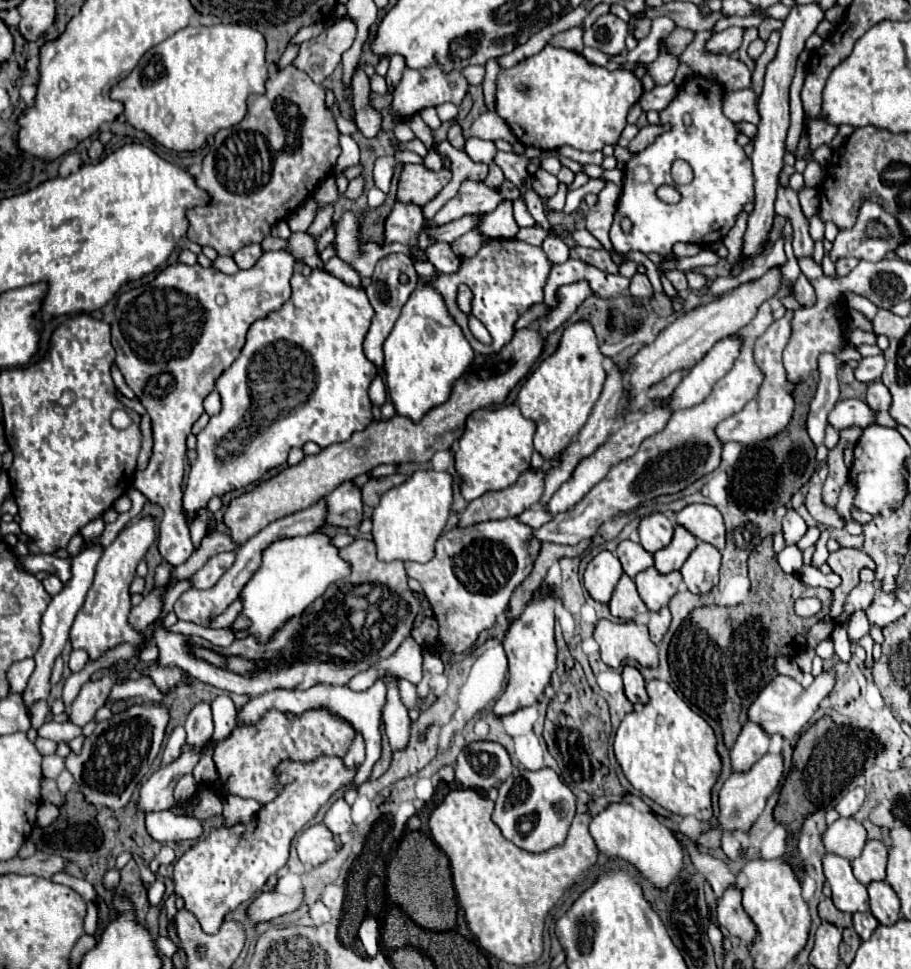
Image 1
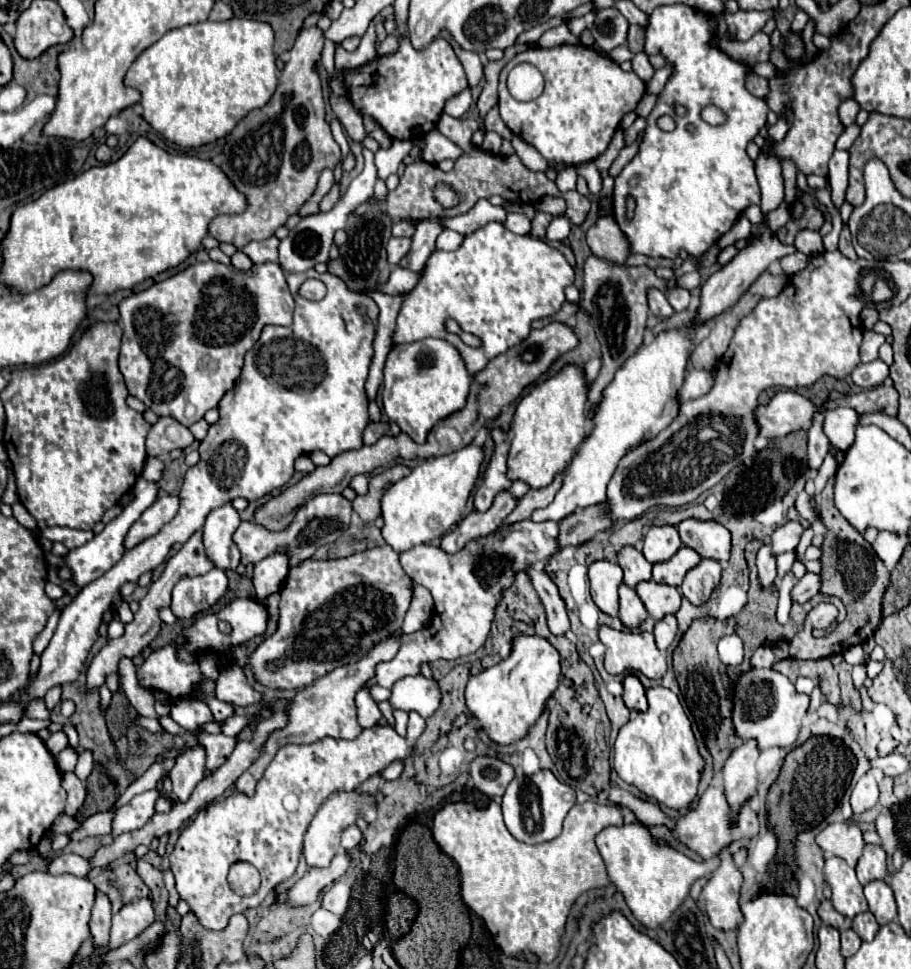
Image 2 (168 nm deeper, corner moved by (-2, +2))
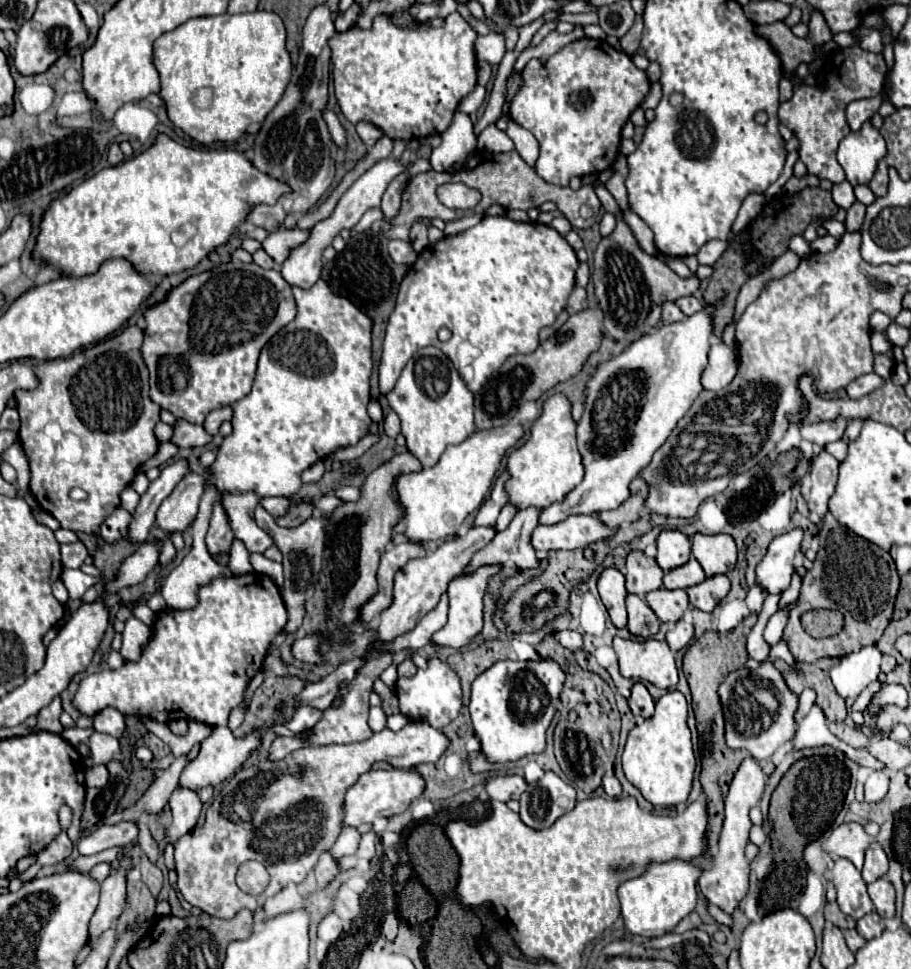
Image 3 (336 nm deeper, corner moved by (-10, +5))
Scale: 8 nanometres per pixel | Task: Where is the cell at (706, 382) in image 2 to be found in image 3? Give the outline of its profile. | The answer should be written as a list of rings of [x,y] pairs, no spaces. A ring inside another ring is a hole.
[[[713,344],[709,352],[709,364],[703,370],[701,384],[707,390],[723,390],[737,372],[737,352],[725,344]]]

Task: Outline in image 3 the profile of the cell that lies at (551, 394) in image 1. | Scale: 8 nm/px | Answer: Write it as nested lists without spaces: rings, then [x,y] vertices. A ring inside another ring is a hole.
[[[553,394],[543,402],[541,416],[531,424],[527,442],[509,456],[507,470],[511,474],[507,482],[509,502],[517,504],[519,510],[527,506],[547,508],[563,500],[583,480],[583,458],[577,450],[577,422],[571,416],[571,400],[565,394]]]

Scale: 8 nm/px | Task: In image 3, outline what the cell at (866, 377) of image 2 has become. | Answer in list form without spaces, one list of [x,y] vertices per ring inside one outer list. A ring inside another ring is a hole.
[[[869,372],[869,374],[863,374],[863,376],[855,378],[855,380],[847,386],[847,394],[849,394],[849,398],[857,400],[857,398],[863,398],[865,394],[873,392],[873,390],[879,388],[879,386],[883,386],[883,378],[881,378],[879,374],[875,374],[875,372]]]

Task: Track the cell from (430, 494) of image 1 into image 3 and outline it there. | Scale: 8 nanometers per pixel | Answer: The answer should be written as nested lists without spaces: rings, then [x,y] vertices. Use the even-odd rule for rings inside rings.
[[[505,424],[491,430],[479,430],[457,446],[449,446],[435,466],[409,472],[397,478],[399,502],[405,508],[405,536],[413,542],[431,542],[453,536],[461,522],[481,506],[491,482],[499,470],[501,458],[523,436],[519,424]]]

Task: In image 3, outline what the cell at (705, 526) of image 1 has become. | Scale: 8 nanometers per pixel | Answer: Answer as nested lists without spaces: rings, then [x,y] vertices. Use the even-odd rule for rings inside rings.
[[[695,534],[691,536],[691,546],[707,576],[727,574],[735,568],[737,546],[729,534]]]

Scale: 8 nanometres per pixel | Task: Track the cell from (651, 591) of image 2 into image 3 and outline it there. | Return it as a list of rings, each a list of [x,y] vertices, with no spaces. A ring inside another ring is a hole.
[[[659,588],[659,590],[651,590],[645,596],[645,600],[661,622],[677,622],[689,608],[689,598],[685,590]]]

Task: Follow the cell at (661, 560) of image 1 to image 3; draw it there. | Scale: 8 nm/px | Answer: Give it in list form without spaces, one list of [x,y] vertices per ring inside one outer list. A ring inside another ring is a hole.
[[[691,558],[687,564],[667,572],[663,576],[663,586],[669,588],[669,590],[671,588],[683,588],[685,590],[685,588],[695,586],[695,584],[699,584],[703,580],[705,580],[705,572],[703,572],[701,564],[695,558]]]

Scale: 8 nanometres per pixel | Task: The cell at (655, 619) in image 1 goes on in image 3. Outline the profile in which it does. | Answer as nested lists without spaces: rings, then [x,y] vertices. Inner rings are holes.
[[[679,620],[675,624],[669,624],[669,632],[667,632],[667,644],[673,652],[683,650],[693,638],[693,624]]]

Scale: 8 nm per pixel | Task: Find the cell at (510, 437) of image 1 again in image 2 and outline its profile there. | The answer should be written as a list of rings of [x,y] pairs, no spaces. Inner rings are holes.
[[[495,429],[493,431],[495,439],[495,455],[489,461],[489,467],[485,471],[485,479],[475,491],[475,509],[477,511],[487,511],[495,499],[497,493],[507,491],[511,487],[511,481],[507,479],[507,451],[509,451],[509,433]]]

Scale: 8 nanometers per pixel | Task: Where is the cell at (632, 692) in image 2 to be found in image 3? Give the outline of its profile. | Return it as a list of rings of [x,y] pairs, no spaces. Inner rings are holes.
[[[635,682],[631,688],[631,698],[629,698],[629,708],[635,716],[643,716],[649,718],[655,712],[655,700],[651,698],[649,690],[645,688],[645,684]]]

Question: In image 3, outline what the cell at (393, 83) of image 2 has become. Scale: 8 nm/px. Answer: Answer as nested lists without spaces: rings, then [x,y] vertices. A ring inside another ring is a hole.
[[[449,14],[445,18],[445,24],[441,28],[431,28],[427,26],[425,22],[421,24],[421,28],[397,28],[389,22],[389,16],[377,16],[373,20],[373,28],[371,30],[359,30],[357,26],[353,26],[351,30],[343,32],[343,34],[335,34],[331,40],[329,40],[329,48],[331,48],[331,64],[333,64],[333,86],[335,86],[335,96],[337,96],[337,102],[341,106],[341,112],[347,120],[351,120],[353,124],[359,122],[359,120],[367,120],[375,126],[381,128],[381,132],[393,140],[413,140],[413,138],[425,138],[425,136],[431,136],[433,132],[435,134],[441,134],[449,128],[451,120],[453,120],[453,114],[455,114],[455,108],[459,104],[459,100],[469,94],[475,84],[477,84],[477,66],[475,66],[475,50],[473,50],[473,42],[475,42],[475,32],[473,28],[459,16],[459,14]]]

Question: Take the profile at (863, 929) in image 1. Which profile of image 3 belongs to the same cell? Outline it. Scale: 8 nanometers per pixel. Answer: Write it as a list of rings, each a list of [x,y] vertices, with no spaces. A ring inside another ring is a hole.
[[[871,912],[871,914],[863,916],[861,920],[857,920],[857,930],[867,940],[879,936],[883,932],[883,928],[885,928],[885,924],[883,924],[883,920],[881,920],[881,916],[877,912]]]

